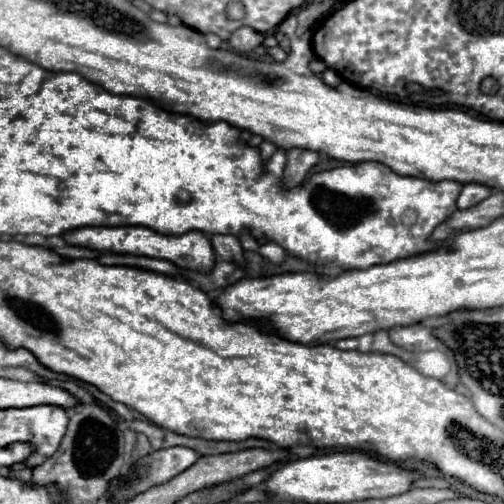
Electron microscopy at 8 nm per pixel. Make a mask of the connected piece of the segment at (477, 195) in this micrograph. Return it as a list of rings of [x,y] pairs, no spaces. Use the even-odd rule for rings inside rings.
[[[464,184],[464,188],[462,188],[456,204],[458,204],[460,210],[470,208],[470,206],[482,202],[484,198],[488,198],[490,192],[492,192],[492,190],[490,190],[488,186],[482,186],[482,184]]]

